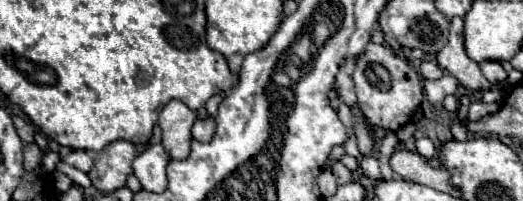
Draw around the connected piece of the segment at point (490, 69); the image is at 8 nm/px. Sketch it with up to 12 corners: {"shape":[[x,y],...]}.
{"shape":[[483,61],[481,71],[493,85],[503,83],[507,73],[499,61]]}

